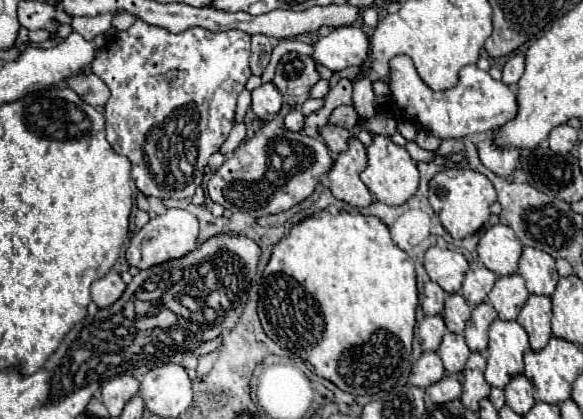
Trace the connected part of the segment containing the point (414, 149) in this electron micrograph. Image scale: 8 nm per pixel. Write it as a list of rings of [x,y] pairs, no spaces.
[[[408,142],[408,144],[406,144],[406,150],[408,150],[408,154],[412,156],[412,160],[416,160],[416,162],[418,162],[418,160],[424,160],[424,162],[426,162],[426,160],[432,160],[434,154],[436,154],[436,152],[422,150],[416,142]]]

